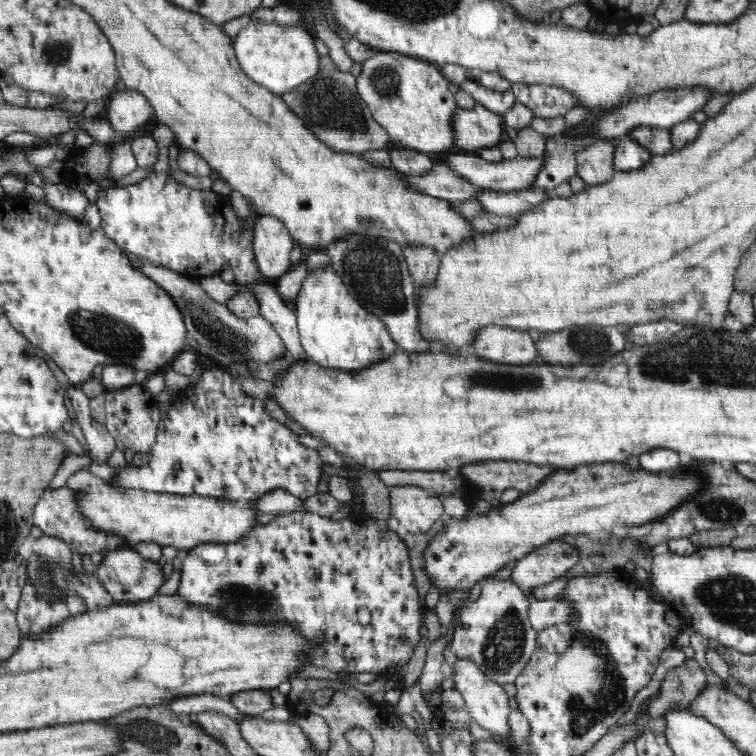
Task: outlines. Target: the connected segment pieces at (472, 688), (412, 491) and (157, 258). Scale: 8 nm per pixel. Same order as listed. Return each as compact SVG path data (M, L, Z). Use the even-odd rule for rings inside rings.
M458 658L455 662L454 668L454 683L458 691L462 693L465 700L465 710L468 711L471 720L474 720L476 724L479 724L492 732L492 736L495 740L506 743L508 747L513 748L514 735L510 732L510 725L508 725L508 716L510 716L511 710L508 705L509 696L505 693L505 690L494 683L494 681L488 679L486 674L482 673L482 670L476 666L475 662L471 662L469 658ZM504 736L510 736L511 743L504 742Z
M416 485L390 488L391 515L398 520L401 530L412 534L426 534L442 516L443 506L438 496Z
M166 173L152 174L139 183L124 187L101 189L98 195L96 205L100 211L101 229L122 250L189 278L219 274L224 264L227 264L233 270L237 284L249 285L254 281L264 280L253 251L253 228L258 216L252 212L252 208L249 223L245 226L245 231L242 231L240 220L234 215L226 196L218 195L212 190L190 190L190 187L184 185L184 181L176 181L176 177Z

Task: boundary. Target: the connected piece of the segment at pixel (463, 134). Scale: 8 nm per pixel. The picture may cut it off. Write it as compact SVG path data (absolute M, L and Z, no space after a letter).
M475 104L472 109L454 110L453 130L455 133L454 151L465 152L467 154L476 153L482 148L490 148L497 146L502 138L504 130L508 130L503 120L500 120L498 113L488 110L485 106Z

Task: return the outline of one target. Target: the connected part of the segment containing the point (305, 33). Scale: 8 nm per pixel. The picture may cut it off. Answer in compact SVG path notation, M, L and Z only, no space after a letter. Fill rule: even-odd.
M252 20L238 32L232 45L239 66L255 84L274 95L284 96L319 72L321 56L316 51L312 35L312 31L298 26Z

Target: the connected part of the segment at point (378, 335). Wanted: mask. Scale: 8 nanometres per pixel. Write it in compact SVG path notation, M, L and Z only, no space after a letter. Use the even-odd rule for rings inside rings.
M329 264L326 268L308 268L306 278L298 291L294 304L297 329L308 358L322 367L354 372L368 368L374 363L386 360L390 355L399 352L400 348L392 341L386 325L375 314L370 314L348 292L343 280Z

